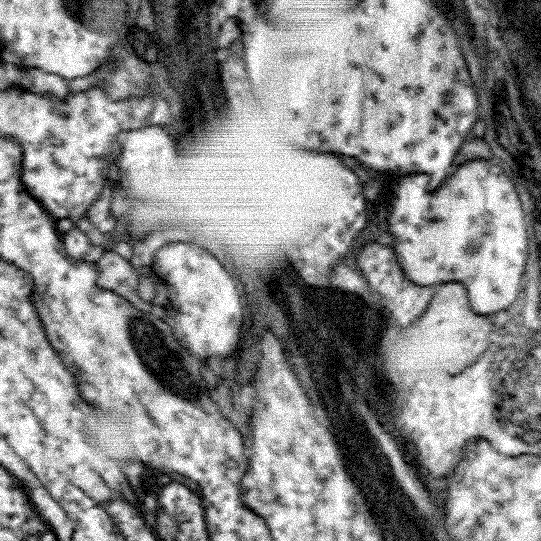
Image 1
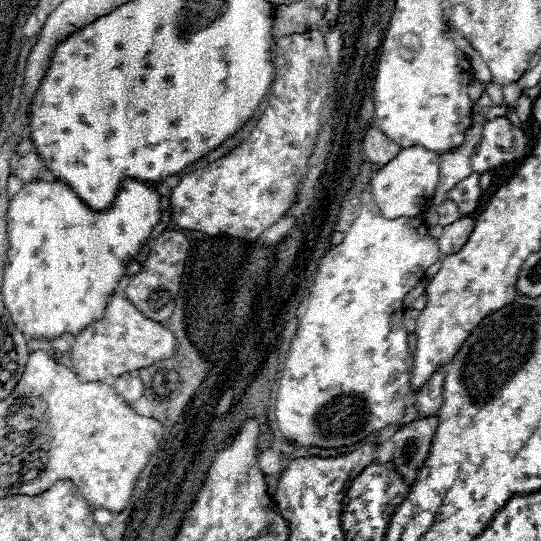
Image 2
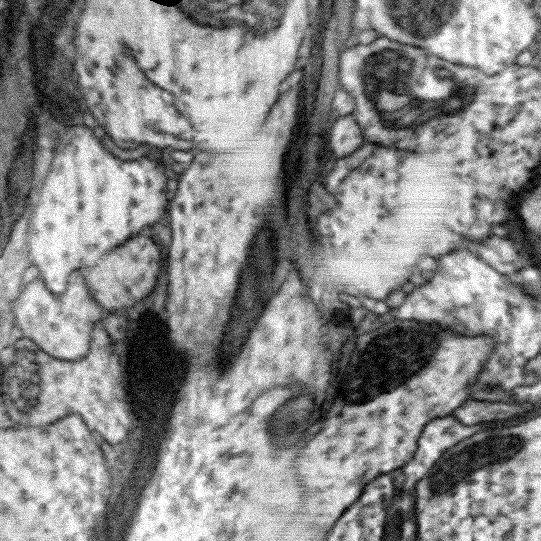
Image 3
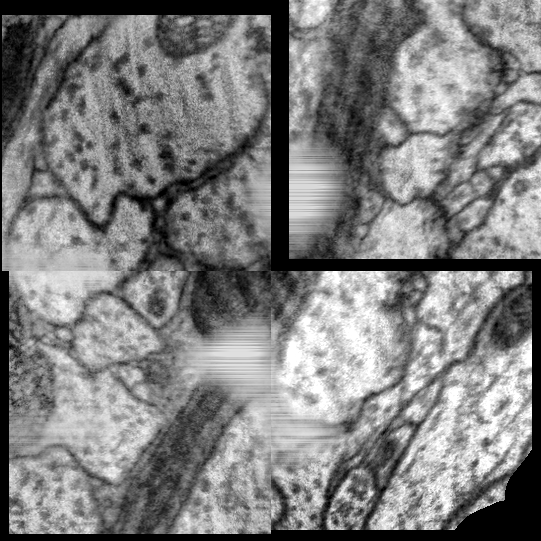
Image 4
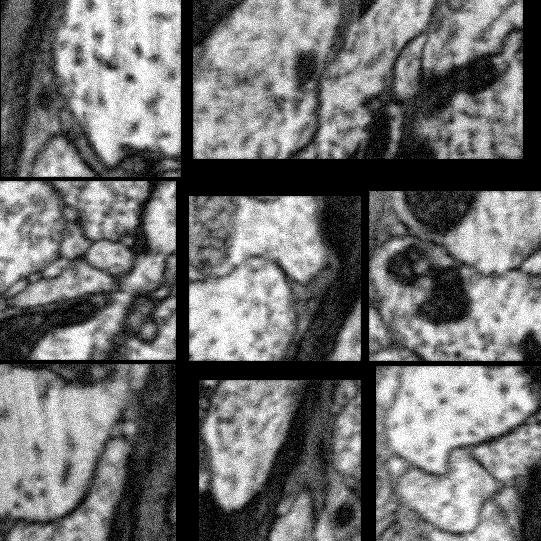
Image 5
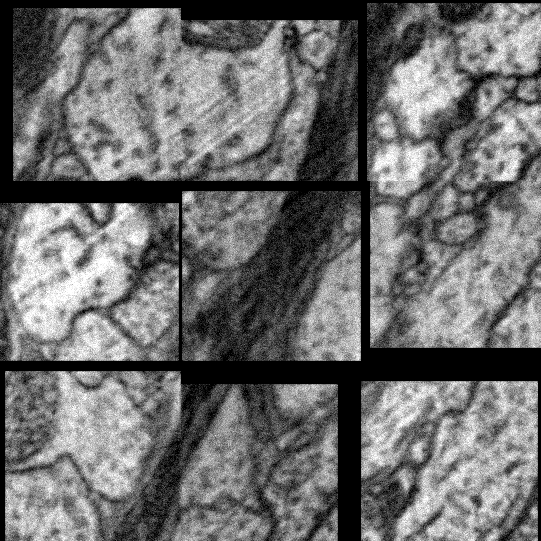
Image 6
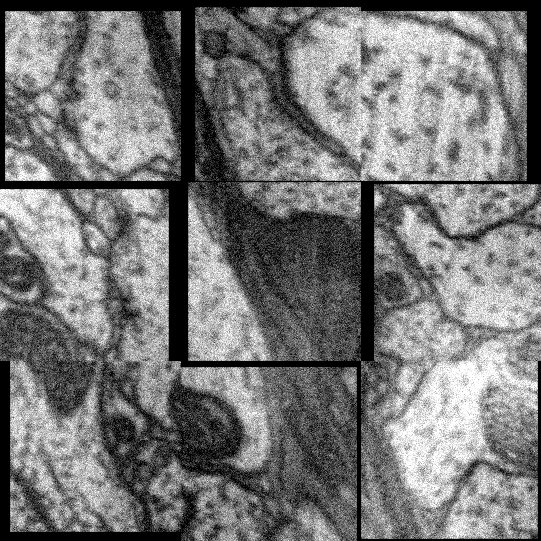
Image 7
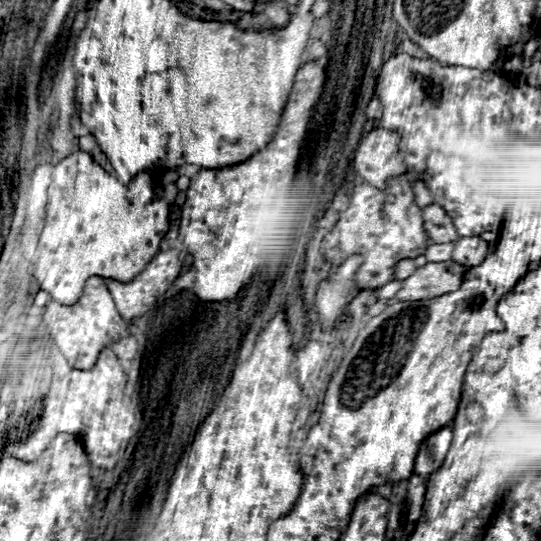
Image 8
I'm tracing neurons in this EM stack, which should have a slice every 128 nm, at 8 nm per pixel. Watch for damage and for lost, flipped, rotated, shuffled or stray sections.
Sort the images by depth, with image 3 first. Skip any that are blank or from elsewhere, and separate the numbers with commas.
3, 5, 8, 1, 6, 4, 2, 7

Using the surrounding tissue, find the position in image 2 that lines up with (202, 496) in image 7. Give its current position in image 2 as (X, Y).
(328, 490)

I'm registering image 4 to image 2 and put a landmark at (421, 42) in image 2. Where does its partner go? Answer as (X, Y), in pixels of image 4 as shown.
(444, 40)

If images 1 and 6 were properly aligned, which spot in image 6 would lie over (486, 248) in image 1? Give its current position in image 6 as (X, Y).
(52, 270)

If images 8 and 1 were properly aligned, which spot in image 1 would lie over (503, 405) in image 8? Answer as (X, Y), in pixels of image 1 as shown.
(48, 409)

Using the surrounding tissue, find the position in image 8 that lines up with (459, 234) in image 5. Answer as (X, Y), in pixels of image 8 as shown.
(444, 38)

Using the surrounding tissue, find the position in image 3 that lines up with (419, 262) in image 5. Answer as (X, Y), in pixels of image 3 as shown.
(402, 69)

